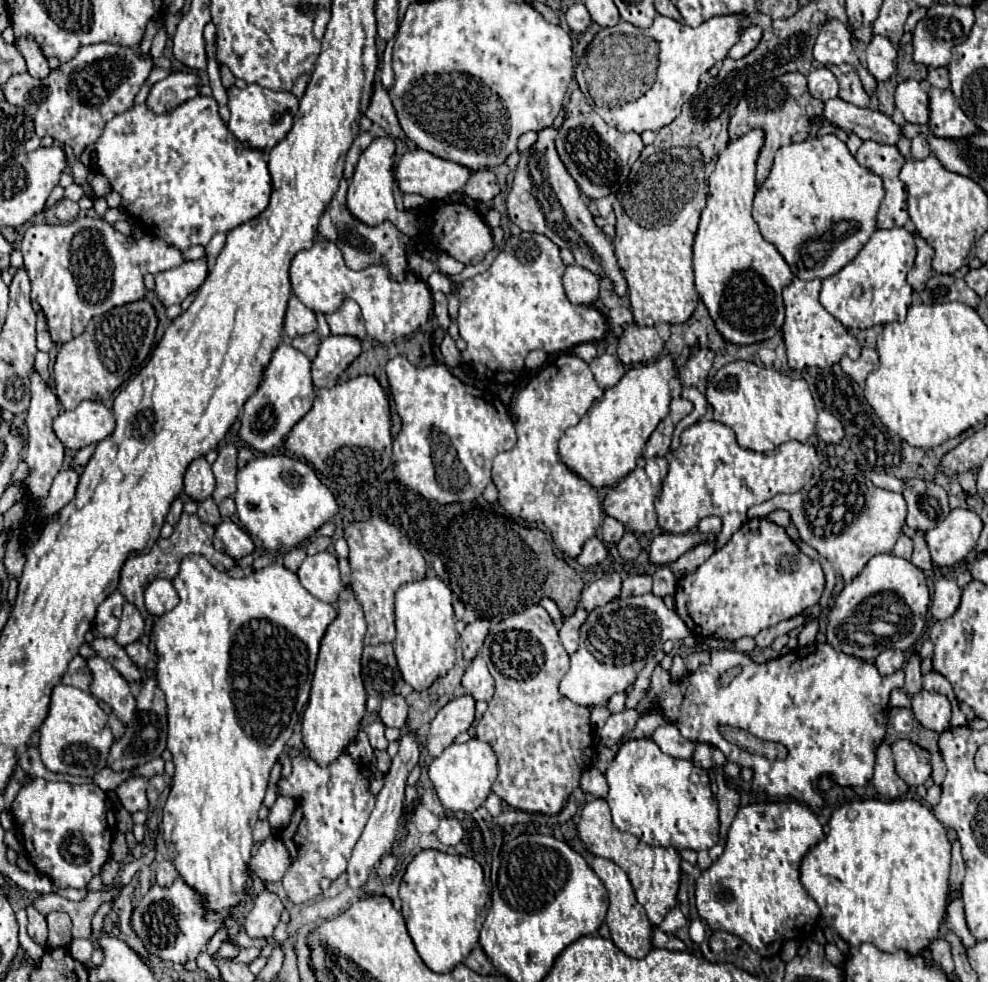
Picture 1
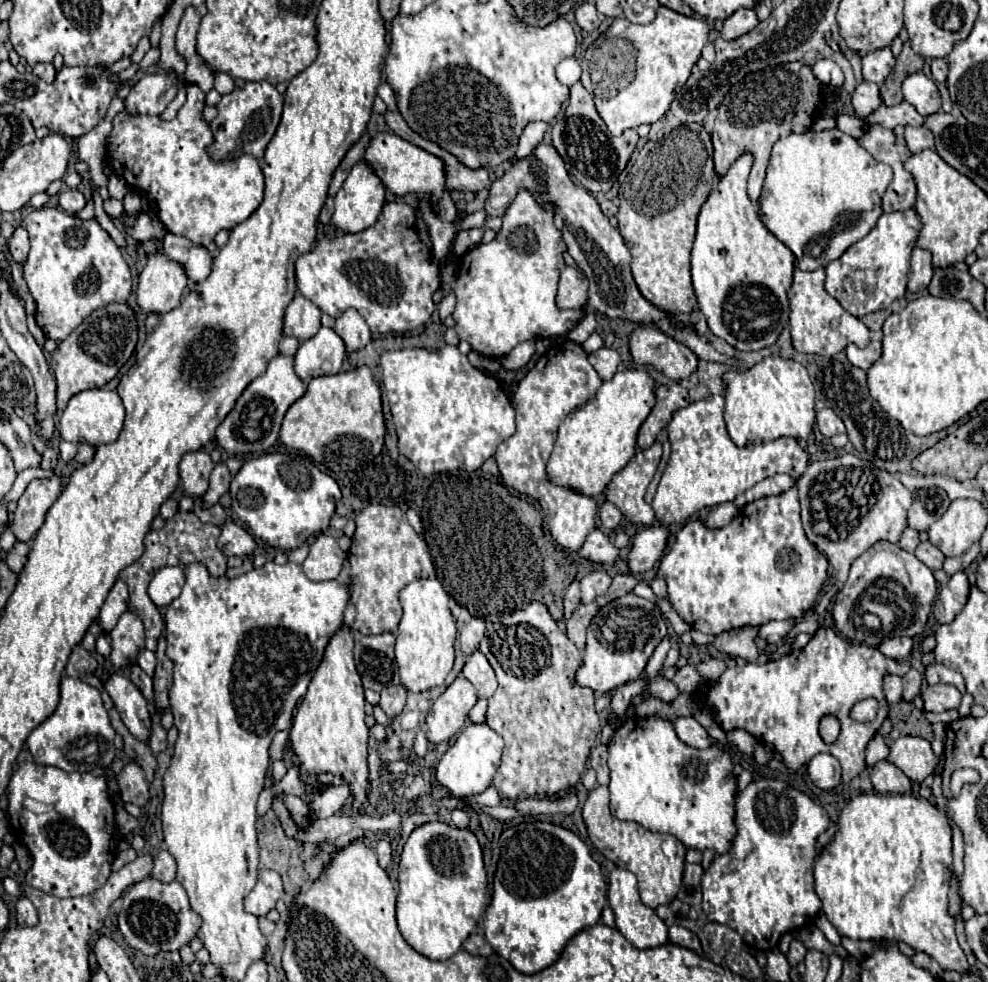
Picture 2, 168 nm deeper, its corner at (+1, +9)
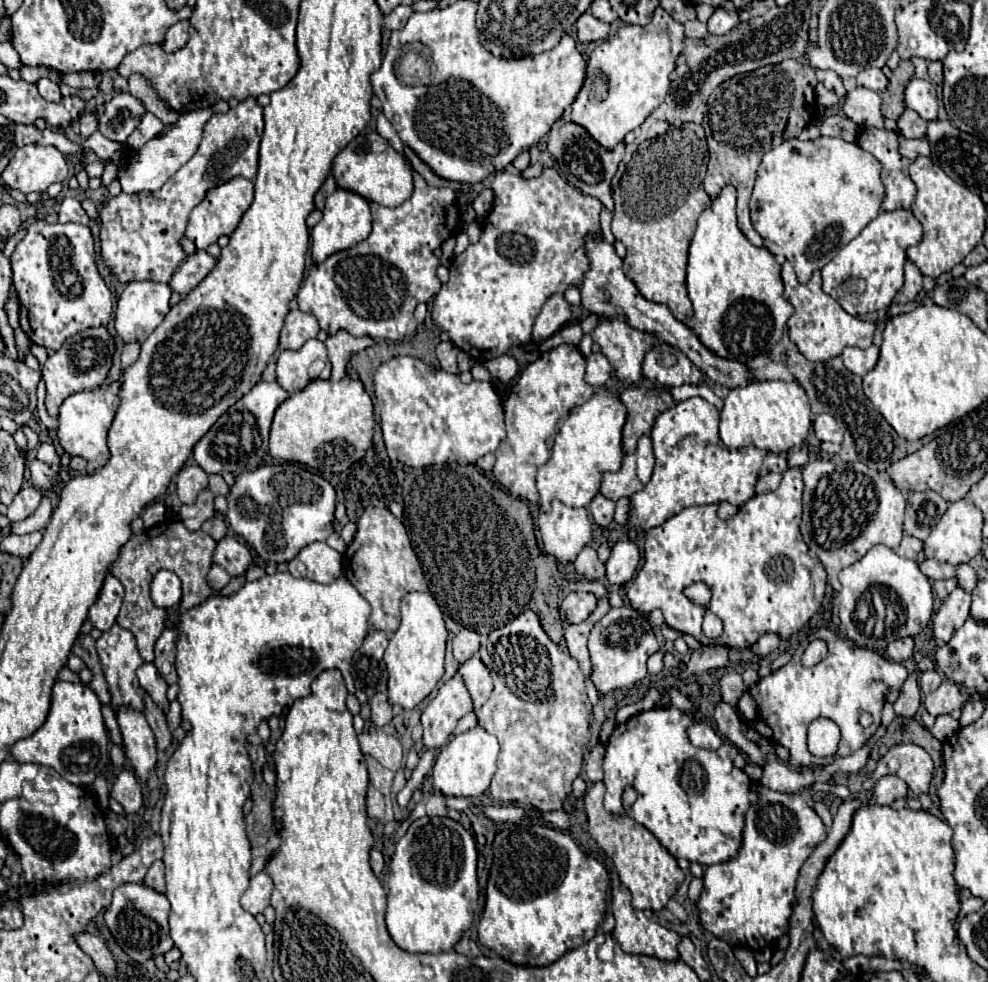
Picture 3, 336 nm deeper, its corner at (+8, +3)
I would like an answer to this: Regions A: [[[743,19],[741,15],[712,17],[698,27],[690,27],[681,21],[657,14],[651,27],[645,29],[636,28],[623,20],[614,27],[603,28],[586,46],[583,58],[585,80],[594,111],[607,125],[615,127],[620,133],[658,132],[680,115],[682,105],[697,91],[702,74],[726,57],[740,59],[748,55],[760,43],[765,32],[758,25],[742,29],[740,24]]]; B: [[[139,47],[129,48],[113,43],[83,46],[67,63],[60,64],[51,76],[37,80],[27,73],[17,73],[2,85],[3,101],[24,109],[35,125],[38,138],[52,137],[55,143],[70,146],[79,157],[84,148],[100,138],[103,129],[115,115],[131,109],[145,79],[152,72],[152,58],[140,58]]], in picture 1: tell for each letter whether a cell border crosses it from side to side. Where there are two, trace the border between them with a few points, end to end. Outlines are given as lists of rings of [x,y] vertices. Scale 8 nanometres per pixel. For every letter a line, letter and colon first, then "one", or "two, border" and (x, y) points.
A: two, border (741, 28), (739, 36), (728, 50), (727, 56)
B: one

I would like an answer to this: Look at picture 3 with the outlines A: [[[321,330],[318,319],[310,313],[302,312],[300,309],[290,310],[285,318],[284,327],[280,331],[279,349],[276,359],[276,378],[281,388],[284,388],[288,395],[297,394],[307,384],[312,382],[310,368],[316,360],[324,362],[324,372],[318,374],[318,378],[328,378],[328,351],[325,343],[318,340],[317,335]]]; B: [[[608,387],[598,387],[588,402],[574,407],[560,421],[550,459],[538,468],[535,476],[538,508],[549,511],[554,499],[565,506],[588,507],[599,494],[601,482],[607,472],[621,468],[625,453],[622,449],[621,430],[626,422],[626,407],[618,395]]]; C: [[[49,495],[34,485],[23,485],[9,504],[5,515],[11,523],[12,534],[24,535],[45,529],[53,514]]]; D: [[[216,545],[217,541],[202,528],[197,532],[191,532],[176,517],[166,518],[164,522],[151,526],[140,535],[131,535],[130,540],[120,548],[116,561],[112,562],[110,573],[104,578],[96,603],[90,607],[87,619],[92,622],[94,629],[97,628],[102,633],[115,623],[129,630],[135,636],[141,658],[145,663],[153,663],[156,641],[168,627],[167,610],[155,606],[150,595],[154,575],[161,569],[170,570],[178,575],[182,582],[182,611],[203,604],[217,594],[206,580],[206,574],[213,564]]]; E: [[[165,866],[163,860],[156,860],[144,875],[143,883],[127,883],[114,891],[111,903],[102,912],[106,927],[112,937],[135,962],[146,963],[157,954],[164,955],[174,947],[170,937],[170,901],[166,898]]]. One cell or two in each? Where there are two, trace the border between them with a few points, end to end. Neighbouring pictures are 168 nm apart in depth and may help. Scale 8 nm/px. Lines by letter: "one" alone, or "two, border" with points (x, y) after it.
A: two, border (315, 338), (311, 337), (298, 349), (287, 348), (280, 350)
B: one
C: two, border (44, 492), (37, 507), (29, 515), (11, 523)
D: two, border (110, 573), (123, 587), (123, 597), (115, 618), (116, 622)
E: two, border (143, 882), (145, 885), (164, 893)

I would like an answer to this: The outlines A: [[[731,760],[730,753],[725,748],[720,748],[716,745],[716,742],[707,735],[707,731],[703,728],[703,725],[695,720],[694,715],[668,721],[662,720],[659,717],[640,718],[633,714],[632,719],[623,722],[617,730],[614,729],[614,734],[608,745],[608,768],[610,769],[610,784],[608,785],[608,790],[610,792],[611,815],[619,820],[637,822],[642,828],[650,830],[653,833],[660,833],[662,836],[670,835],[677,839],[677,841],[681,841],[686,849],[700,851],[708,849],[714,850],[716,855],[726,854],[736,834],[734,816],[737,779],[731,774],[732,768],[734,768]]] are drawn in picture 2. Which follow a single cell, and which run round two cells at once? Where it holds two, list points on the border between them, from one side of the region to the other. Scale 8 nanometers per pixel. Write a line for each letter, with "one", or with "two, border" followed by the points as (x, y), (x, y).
A: two, border (672, 721), (674, 733), (688, 745), (697, 748), (715, 745)

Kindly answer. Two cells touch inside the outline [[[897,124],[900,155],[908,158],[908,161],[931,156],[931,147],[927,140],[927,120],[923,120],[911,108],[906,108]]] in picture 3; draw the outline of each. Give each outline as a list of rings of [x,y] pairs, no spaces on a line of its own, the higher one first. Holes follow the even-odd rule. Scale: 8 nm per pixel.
[[[911,108],[904,109],[897,124],[899,135],[902,135],[903,138],[920,139],[927,137],[928,121],[923,120]]]
[[[899,135],[899,152],[903,157],[908,158],[908,161],[917,160],[918,157],[931,156],[931,147],[927,137],[920,139],[908,139]]]

